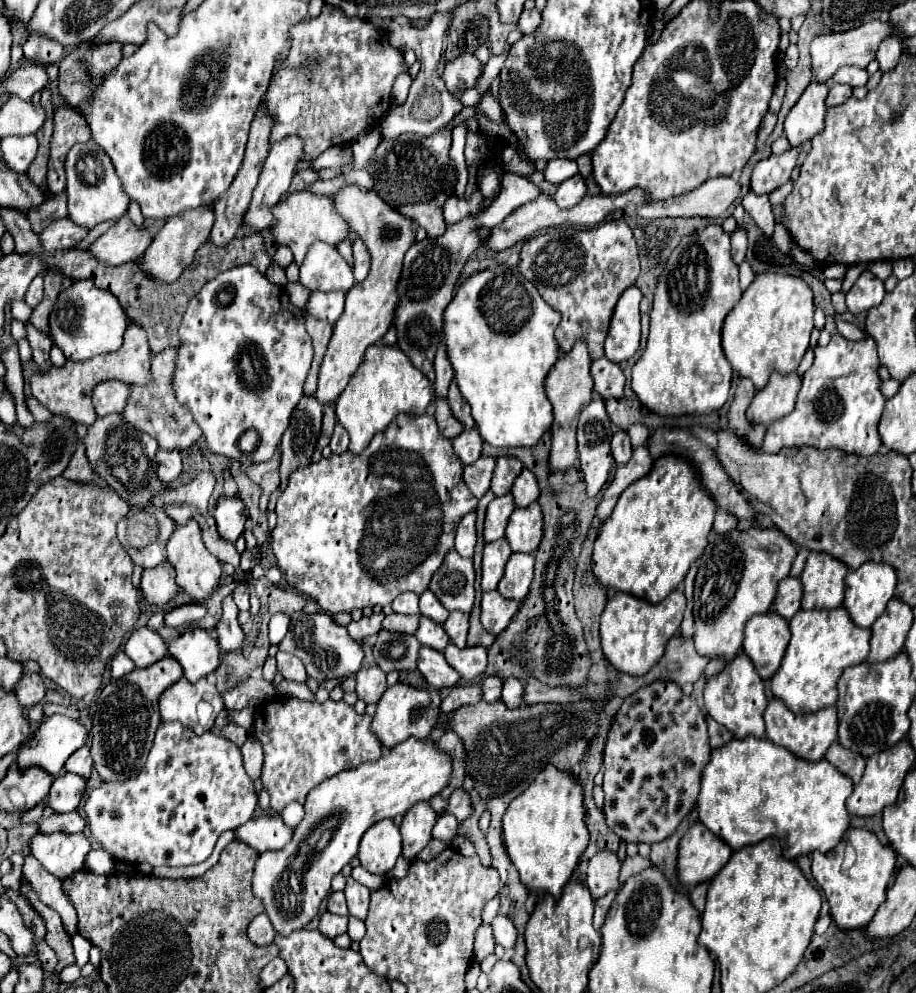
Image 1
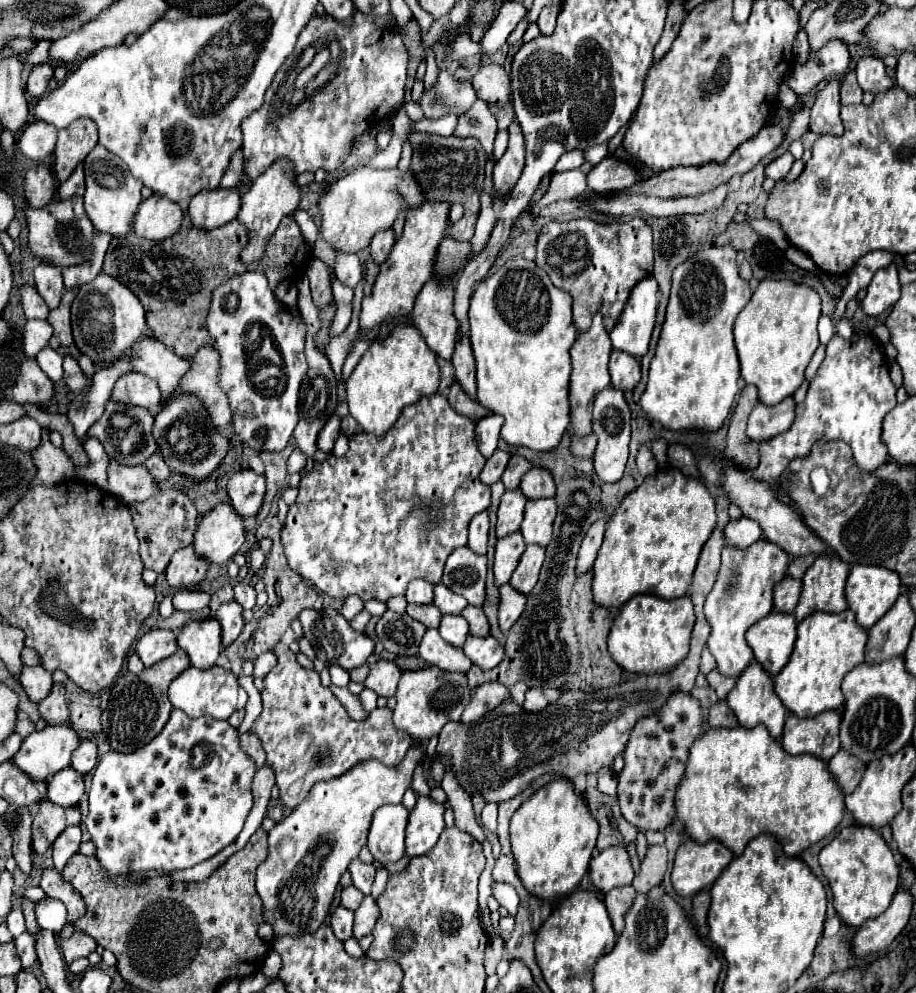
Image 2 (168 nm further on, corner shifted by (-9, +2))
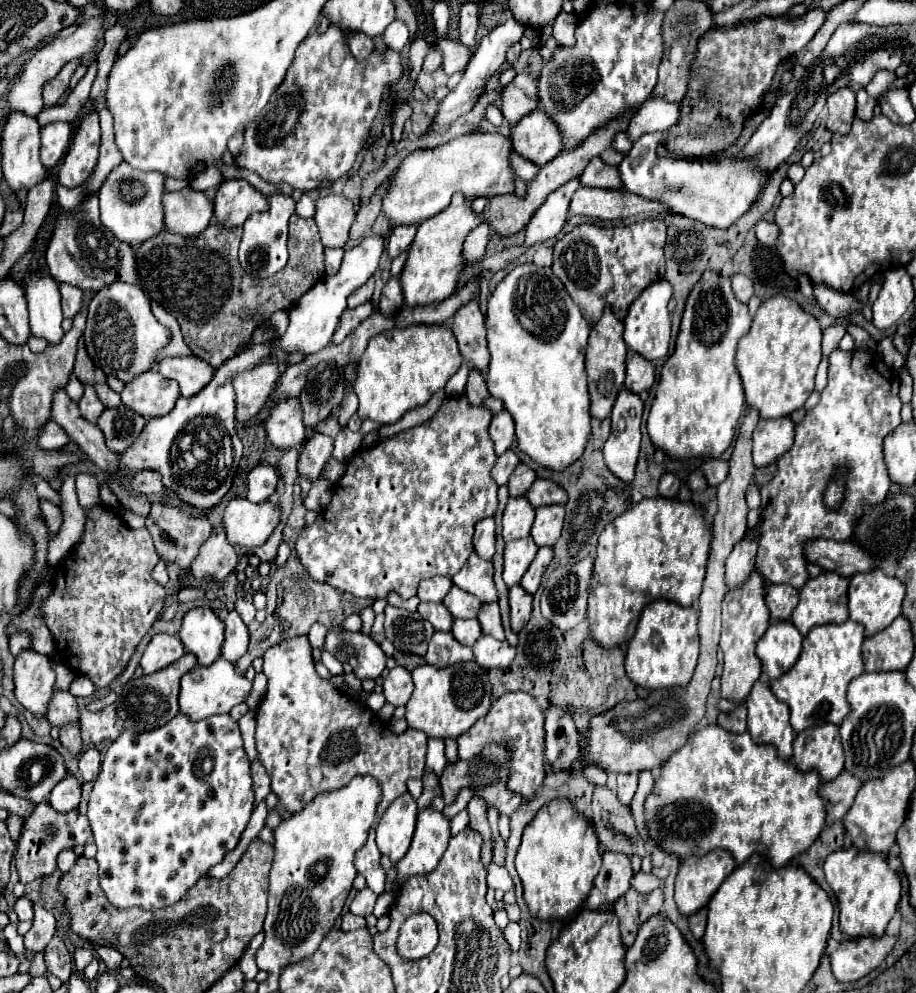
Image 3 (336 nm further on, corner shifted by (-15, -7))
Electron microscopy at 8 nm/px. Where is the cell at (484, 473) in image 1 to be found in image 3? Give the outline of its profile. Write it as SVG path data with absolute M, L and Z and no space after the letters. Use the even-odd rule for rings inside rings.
M512 450L504 452L504 456L498 456L498 460L496 460L494 468L492 468L492 478L494 478L494 482L496 482L498 486L506 484L508 478L510 478L510 474L512 474L512 470L514 470L518 464L520 464L520 458L518 458Z

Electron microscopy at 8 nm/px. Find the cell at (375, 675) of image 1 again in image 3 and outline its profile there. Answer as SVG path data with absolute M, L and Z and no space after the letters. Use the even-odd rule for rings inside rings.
M396 666L388 672L388 676L384 678L384 696L386 702L390 702L392 706L404 706L408 702L408 698L412 696L414 690L414 682L412 676L406 668Z

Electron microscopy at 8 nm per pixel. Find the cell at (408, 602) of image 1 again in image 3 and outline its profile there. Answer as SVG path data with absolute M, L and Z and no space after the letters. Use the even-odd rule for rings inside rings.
M430 578L430 580L420 582L418 598L422 602L442 602L450 588L452 588L450 578Z

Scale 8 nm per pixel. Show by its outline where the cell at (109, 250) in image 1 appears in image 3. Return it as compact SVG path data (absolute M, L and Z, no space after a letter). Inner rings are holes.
M186 186L180 192L164 194L164 222L166 230L182 236L200 234L212 220L212 200L204 192Z

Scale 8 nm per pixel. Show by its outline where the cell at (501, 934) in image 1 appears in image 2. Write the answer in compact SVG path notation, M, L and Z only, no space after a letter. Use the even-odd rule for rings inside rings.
M494 883L494 885L492 885L492 895L498 899L500 907L508 911L508 915L516 917L520 899L518 899L516 891L514 891L510 885L504 885L504 883Z

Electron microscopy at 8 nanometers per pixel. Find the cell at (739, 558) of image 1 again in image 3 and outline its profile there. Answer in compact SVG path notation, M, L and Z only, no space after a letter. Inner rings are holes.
M758 570L752 572L750 580L740 588L726 594L722 602L722 636L720 636L720 648L724 652L724 672L722 672L722 698L732 702L744 702L754 686L754 682L760 678L762 664L758 656L754 654L756 642L764 636L770 612L764 602L764 578L758 574Z

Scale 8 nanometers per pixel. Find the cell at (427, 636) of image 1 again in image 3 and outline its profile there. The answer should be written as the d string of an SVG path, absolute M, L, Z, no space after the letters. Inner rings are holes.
M474 618L474 620L454 620L452 634L454 634L456 640L462 642L464 646L472 646L472 644L482 636L480 622L478 622L476 618Z

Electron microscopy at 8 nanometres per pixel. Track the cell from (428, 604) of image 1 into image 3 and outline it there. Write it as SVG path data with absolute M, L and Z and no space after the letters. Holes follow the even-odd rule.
M452 586L452 590L444 598L444 604L454 618L476 618L482 606L482 602L474 594L468 594L458 586Z

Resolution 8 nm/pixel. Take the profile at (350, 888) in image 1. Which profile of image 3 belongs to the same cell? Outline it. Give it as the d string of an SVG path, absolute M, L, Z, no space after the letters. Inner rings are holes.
M306 634L268 648L264 652L264 674L268 676L268 690L256 710L256 746L260 762L272 780L272 792L288 812L300 812L320 792L342 788L358 774L368 774L380 784L382 802L378 802L376 822L366 844L356 852L354 864L366 878L368 888L374 894L382 894L386 872L380 866L382 854L374 842L374 832L384 810L406 792L408 778L422 778L428 736L412 728L404 734L394 734L364 702L320 678Z

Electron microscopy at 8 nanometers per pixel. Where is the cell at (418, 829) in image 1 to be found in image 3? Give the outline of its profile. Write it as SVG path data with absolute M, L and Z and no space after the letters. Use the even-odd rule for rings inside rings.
M426 808L418 812L418 824L414 832L414 840L410 844L408 854L396 864L396 884L392 888L392 894L396 896L400 886L416 874L432 872L444 854L450 840L450 820L434 810Z

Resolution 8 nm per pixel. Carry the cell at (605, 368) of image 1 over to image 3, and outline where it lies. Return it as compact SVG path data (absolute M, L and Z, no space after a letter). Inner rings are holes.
M628 350L628 358L626 358L626 380L624 380L624 388L642 394L646 390L652 388L656 380L656 368L650 360L642 358L640 354L636 354L634 350Z

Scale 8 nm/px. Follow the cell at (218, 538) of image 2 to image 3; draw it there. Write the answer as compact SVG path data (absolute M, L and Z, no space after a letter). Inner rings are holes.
M232 498L224 512L224 530L234 546L260 546L278 526L280 514L280 506L272 500L254 504L248 498Z

